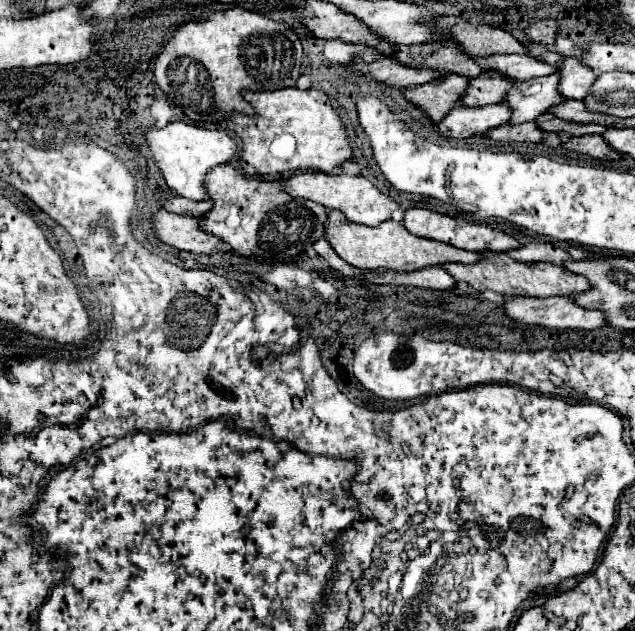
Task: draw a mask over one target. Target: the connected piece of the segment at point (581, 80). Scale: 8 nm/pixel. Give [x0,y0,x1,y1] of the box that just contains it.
[538,52,596,100]

